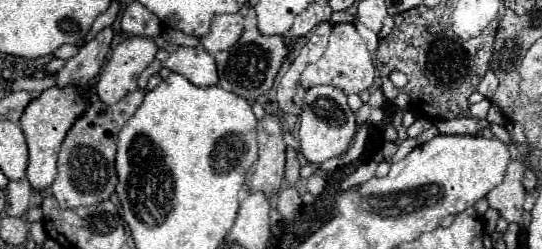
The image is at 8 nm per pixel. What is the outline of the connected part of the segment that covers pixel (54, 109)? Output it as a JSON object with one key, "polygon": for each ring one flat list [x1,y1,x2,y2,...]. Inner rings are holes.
{"polygon":[[69,85,65,89,51,87,47,91,43,91,23,111,19,125,21,125,21,131,23,131,23,135,27,139,27,145,29,145,27,179,29,179,31,187,35,191,45,191,47,187,53,185,53,181,57,177,57,153,59,153,59,147,61,147,67,131,75,123,75,119,87,109,87,105,89,105,89,99,79,93,79,87]]}

